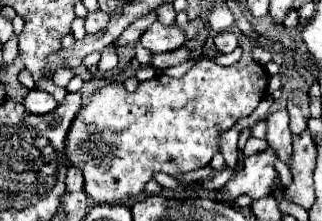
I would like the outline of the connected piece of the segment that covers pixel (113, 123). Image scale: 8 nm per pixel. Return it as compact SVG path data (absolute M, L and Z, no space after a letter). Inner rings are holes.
M240 35L240 45L244 53L240 61L230 67L202 59L184 77L172 79L168 75L156 75L154 79L140 83L134 93L128 93L122 81L110 81L96 89L80 107L70 131L66 133L66 157L70 165L82 171L86 195L96 203L130 203L130 199L138 199L144 193L144 185L154 177L154 173L162 171L168 175L180 175L206 167L220 151L220 135L238 119L248 117L266 95L268 73L252 59L250 53L258 43Z

